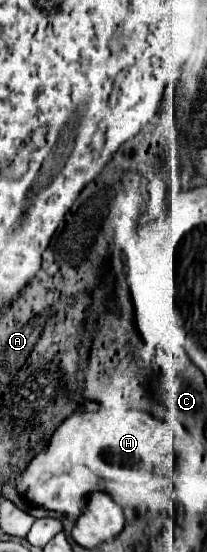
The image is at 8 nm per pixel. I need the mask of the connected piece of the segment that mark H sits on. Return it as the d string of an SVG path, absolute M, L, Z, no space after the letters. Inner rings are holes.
M94 410L94 412L76 412L56 428L52 442L32 458L32 462L18 474L16 490L32 506L60 512L76 520L84 512L84 502L90 492L106 492L116 504L138 508L144 504L150 512L168 512L172 504L172 432L166 422L150 416L142 410Z

